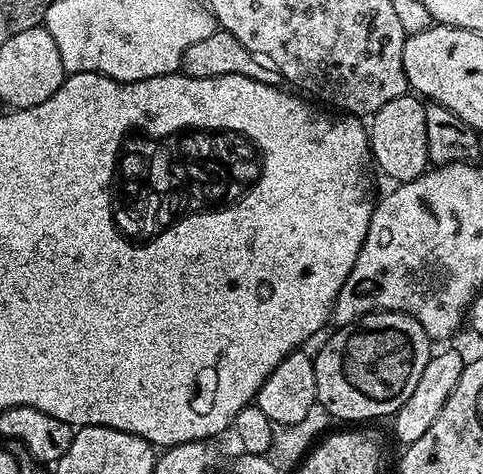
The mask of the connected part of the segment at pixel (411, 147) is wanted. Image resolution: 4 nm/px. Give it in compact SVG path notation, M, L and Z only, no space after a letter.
M407 95L384 103L384 107L380 107L380 111L369 118L370 155L373 164L377 172L379 169L384 176L391 177L391 182L416 179L430 165L428 130L424 124L425 110L426 105L417 96Z

